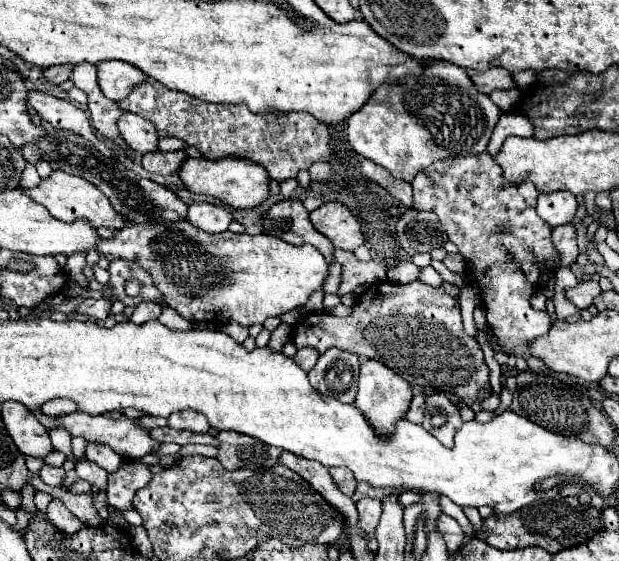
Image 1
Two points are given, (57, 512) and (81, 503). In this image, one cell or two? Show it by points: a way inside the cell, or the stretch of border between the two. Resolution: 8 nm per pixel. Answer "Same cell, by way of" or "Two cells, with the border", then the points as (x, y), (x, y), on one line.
Two cells, with the border (53, 497), (61, 500), (64, 506), (70, 512), (73, 512), (74, 516), (79, 518), (85, 525)

